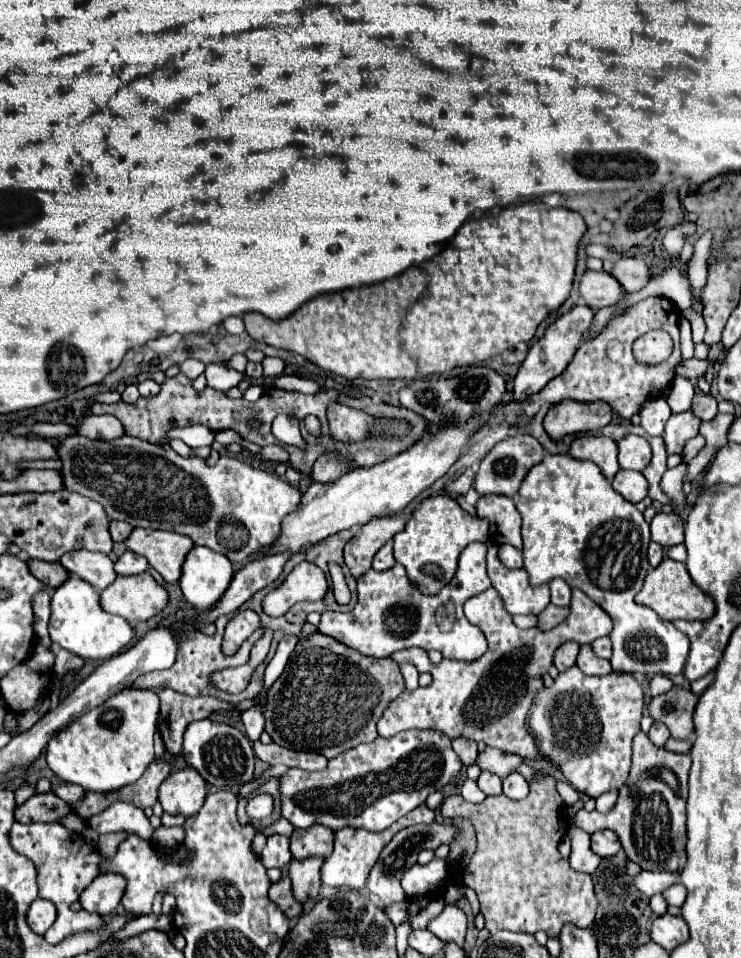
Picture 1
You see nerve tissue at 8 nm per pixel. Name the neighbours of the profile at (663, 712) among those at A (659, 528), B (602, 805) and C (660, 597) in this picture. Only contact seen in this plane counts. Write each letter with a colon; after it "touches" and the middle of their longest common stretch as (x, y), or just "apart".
A: apart
B: apart
C: apart

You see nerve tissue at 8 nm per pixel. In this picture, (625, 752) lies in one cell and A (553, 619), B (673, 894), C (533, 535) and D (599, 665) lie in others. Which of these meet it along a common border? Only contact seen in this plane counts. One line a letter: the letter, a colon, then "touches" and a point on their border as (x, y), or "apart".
A: apart
B: apart
C: touches (622, 672)
D: touches (591, 675)

